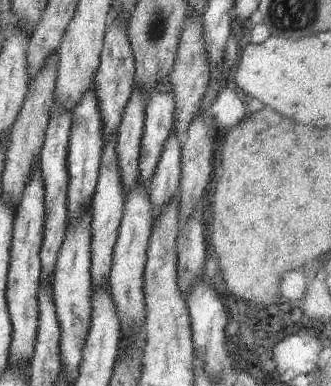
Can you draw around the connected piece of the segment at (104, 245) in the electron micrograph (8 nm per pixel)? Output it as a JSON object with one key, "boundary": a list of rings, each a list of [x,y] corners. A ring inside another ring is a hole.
{"boundary":[[[113,134],[102,147],[99,175],[95,185],[94,195],[91,199],[92,213],[92,245],[90,245],[90,257],[92,257],[92,289],[98,289],[107,283],[111,272],[113,247],[118,239],[118,230],[124,211],[124,192],[119,174],[116,155],[116,134]]]}

